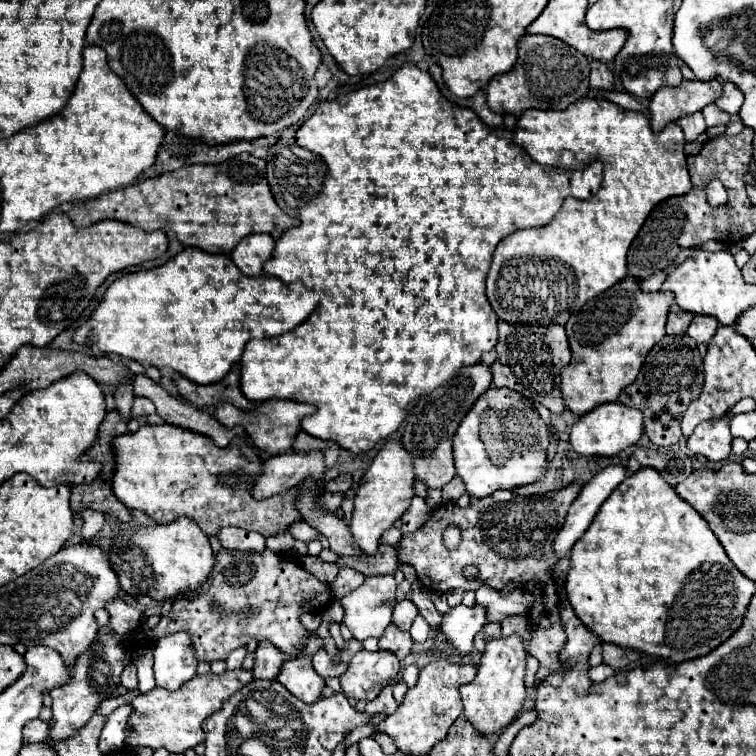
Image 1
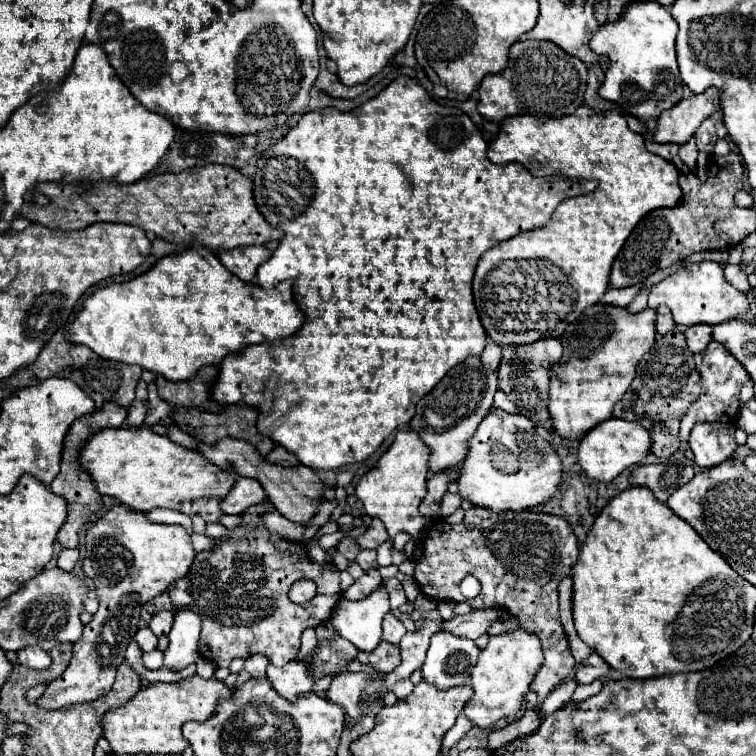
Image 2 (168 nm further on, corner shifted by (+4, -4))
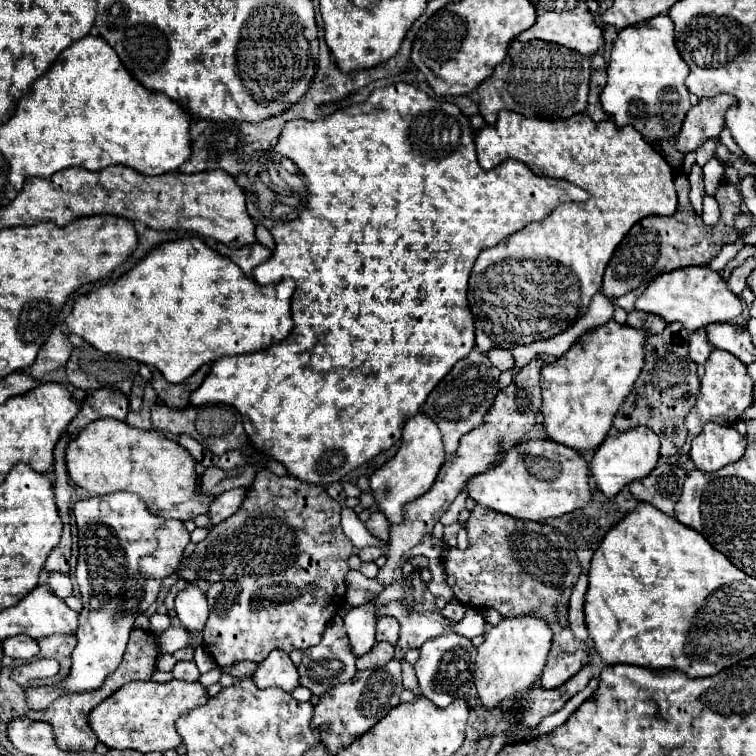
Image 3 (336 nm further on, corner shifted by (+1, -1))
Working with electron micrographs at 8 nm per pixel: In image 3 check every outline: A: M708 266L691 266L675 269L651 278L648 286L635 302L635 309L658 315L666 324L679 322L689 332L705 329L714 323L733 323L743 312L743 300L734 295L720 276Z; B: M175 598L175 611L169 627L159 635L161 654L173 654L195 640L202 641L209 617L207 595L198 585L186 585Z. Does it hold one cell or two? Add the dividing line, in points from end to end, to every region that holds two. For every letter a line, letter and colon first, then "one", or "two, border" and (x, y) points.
A: one
B: two, border (172, 614), (184, 627), (194, 640)

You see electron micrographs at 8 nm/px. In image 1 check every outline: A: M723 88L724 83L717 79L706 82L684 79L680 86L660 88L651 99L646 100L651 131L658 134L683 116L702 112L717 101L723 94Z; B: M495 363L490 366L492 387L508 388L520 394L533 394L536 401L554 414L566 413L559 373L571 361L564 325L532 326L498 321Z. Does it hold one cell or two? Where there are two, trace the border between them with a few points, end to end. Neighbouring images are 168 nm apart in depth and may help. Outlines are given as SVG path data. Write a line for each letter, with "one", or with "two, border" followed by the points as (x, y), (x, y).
A: one
B: one

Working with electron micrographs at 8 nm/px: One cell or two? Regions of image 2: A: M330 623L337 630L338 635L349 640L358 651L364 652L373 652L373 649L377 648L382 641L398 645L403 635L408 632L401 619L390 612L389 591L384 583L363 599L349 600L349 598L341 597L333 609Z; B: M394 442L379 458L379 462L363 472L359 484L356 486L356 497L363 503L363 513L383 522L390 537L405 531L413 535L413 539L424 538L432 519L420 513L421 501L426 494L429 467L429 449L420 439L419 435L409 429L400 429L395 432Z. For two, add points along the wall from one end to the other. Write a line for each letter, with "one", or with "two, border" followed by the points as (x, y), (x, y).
A: two, border (389, 612), (382, 620), (382, 640)
B: one

